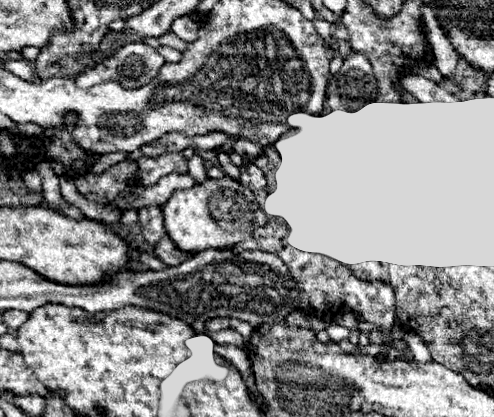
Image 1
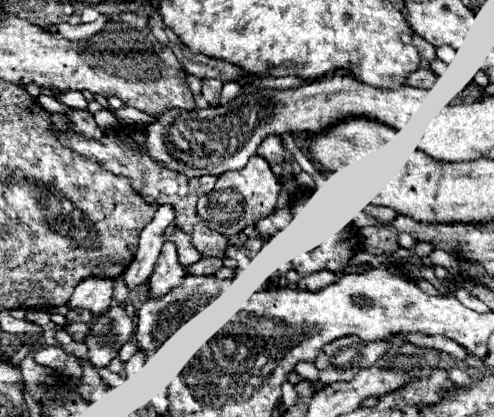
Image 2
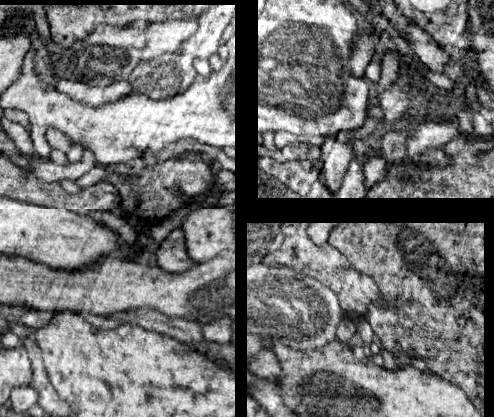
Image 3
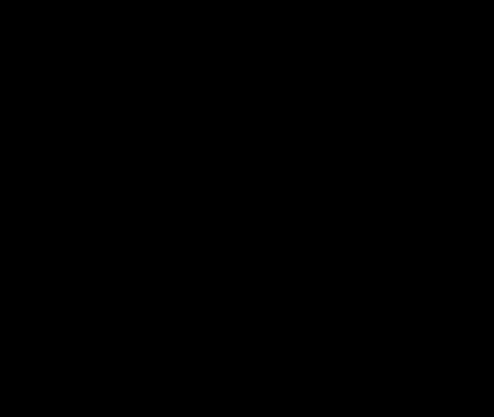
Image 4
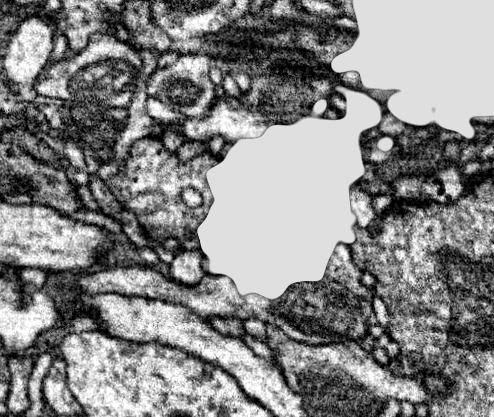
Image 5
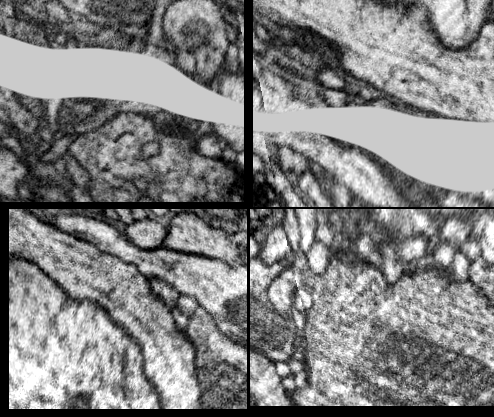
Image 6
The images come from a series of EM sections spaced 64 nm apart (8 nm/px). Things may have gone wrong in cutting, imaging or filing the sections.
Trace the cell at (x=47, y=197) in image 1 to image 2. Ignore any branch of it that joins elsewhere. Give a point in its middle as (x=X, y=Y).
(x=381, y=213)

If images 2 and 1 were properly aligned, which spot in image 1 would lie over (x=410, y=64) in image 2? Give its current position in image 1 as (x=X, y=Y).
(x=30, y=331)

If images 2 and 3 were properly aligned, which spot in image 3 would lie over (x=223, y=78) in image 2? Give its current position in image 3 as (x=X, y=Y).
(x=227, y=346)

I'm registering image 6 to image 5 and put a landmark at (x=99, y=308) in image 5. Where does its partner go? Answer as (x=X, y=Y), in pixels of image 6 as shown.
(x=48, y=241)

